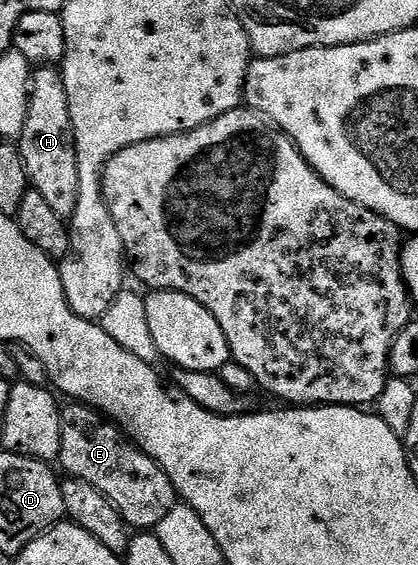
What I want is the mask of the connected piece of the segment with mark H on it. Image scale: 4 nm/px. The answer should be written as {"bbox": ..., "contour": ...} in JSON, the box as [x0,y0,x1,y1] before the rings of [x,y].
{"bbox":[17,65,77,221],"contour":[[[43,65],[34,72],[29,113],[17,146],[27,170],[30,190],[41,193],[57,217],[64,221],[72,219],[77,209],[77,153],[69,117],[69,97],[65,97],[63,76],[54,66]]]}

